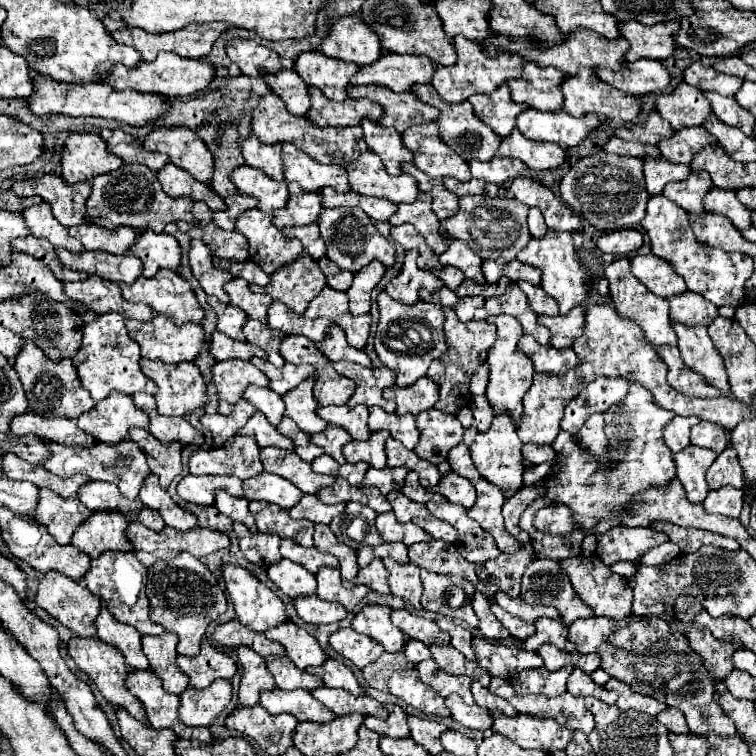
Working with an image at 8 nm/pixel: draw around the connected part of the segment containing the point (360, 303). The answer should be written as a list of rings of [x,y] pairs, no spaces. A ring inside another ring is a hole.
[[[372,262],[372,264],[364,266],[364,270],[354,274],[352,288],[346,292],[350,298],[350,312],[354,316],[370,312],[372,290],[376,288],[376,284],[382,280],[384,274],[386,274],[386,266],[380,262]]]

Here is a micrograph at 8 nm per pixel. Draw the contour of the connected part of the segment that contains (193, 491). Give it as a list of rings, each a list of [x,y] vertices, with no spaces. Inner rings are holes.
[[[186,476],[178,484],[178,496],[186,502],[212,506],[216,490],[226,490],[232,496],[244,496],[242,480],[236,476]]]

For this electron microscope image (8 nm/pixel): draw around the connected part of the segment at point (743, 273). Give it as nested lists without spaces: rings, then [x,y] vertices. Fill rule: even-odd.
[[[662,194],[648,200],[648,212],[642,220],[642,228],[650,236],[652,254],[666,260],[674,268],[674,272],[686,280],[688,290],[702,294],[716,306],[736,308],[744,302],[744,280],[748,280],[748,276],[752,276],[754,272],[750,256],[740,252],[704,252],[704,248],[696,244],[688,214]]]

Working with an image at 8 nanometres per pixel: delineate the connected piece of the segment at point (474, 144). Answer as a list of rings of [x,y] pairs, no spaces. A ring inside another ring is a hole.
[[[420,84],[420,88],[412,88],[412,92],[414,92],[420,100],[424,100],[424,102],[436,106],[436,108],[440,108],[440,116],[438,116],[436,124],[438,124],[438,128],[440,128],[440,134],[442,134],[444,142],[448,142],[448,146],[450,146],[458,156],[462,156],[466,162],[468,162],[468,160],[474,160],[474,158],[476,158],[476,160],[492,160],[492,158],[496,156],[496,150],[498,150],[502,138],[496,136],[496,132],[492,132],[492,128],[488,128],[488,126],[474,114],[472,104],[470,104],[468,100],[466,100],[466,102],[460,102],[460,104],[450,104],[450,102],[442,100],[442,98],[438,96],[436,88],[430,86],[430,84]]]

